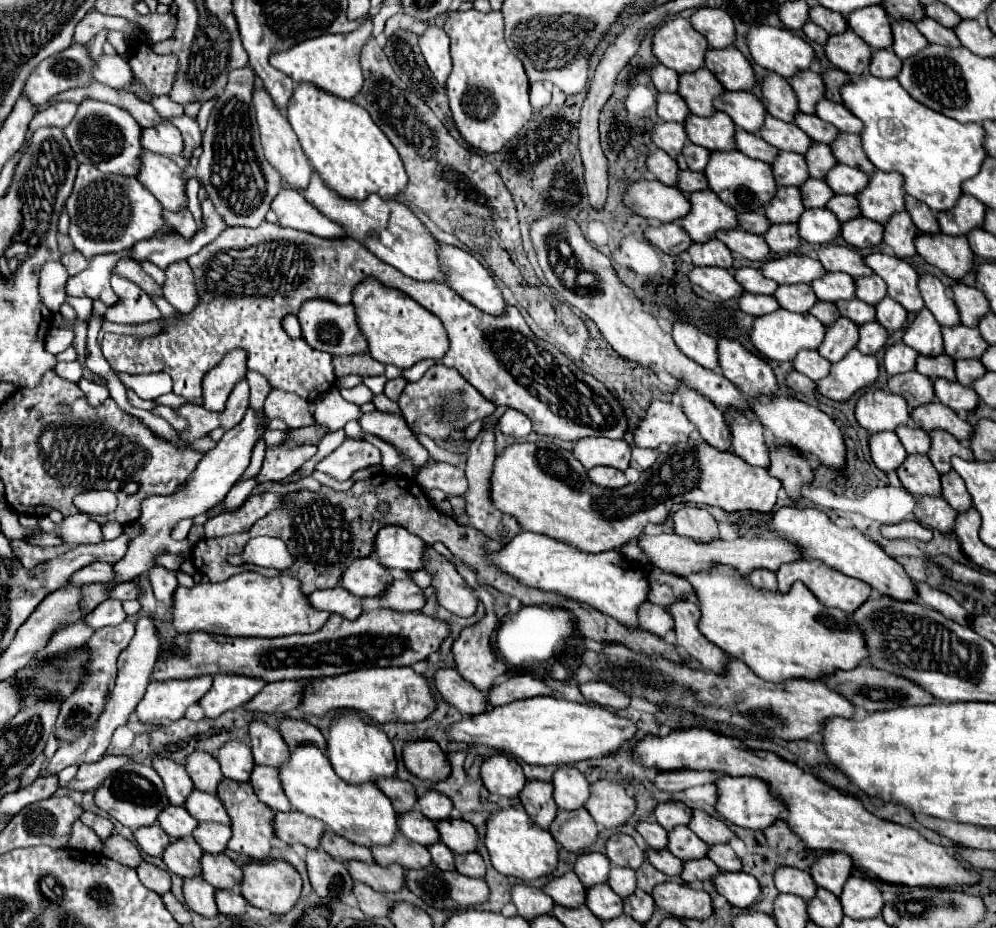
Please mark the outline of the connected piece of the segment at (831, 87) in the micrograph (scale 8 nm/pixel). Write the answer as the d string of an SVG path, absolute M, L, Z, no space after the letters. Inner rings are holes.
M831 68L823 74L823 80L825 80L825 96L833 102L839 102L841 100L841 94L839 94L839 88L843 84L847 84L851 78L847 76L847 72L843 70L837 70L837 68Z

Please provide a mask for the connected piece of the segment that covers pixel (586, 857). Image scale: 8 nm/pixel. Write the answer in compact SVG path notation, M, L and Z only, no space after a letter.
M585 852L575 862L575 874L587 888L595 884L605 884L609 880L609 872L611 872L611 862L607 860L605 854Z

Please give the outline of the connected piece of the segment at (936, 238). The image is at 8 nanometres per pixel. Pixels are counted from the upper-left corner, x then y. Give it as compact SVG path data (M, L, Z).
M917 234L915 248L929 264L955 280L961 280L973 268L973 250L965 236Z

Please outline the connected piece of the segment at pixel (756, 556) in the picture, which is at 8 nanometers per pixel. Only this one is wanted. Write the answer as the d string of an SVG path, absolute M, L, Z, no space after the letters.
M659 534L659 536L641 536L639 548L647 554L647 560L651 566L671 572L675 576L687 578L691 572L707 570L715 564L727 564L737 568L743 576L749 576L753 568L767 568L767 570L777 570L781 564L791 562L801 558L791 544L785 540L779 540L777 536L773 538L735 538L735 540L711 540L711 542L697 542L693 538L685 538L679 534Z

